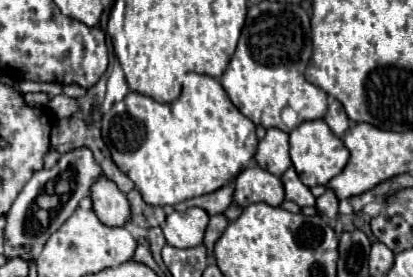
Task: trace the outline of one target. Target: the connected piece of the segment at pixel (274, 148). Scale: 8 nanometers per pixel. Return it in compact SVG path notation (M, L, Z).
M268 129L266 137L258 143L254 159L258 167L280 177L292 165L288 155L288 135L280 129Z

